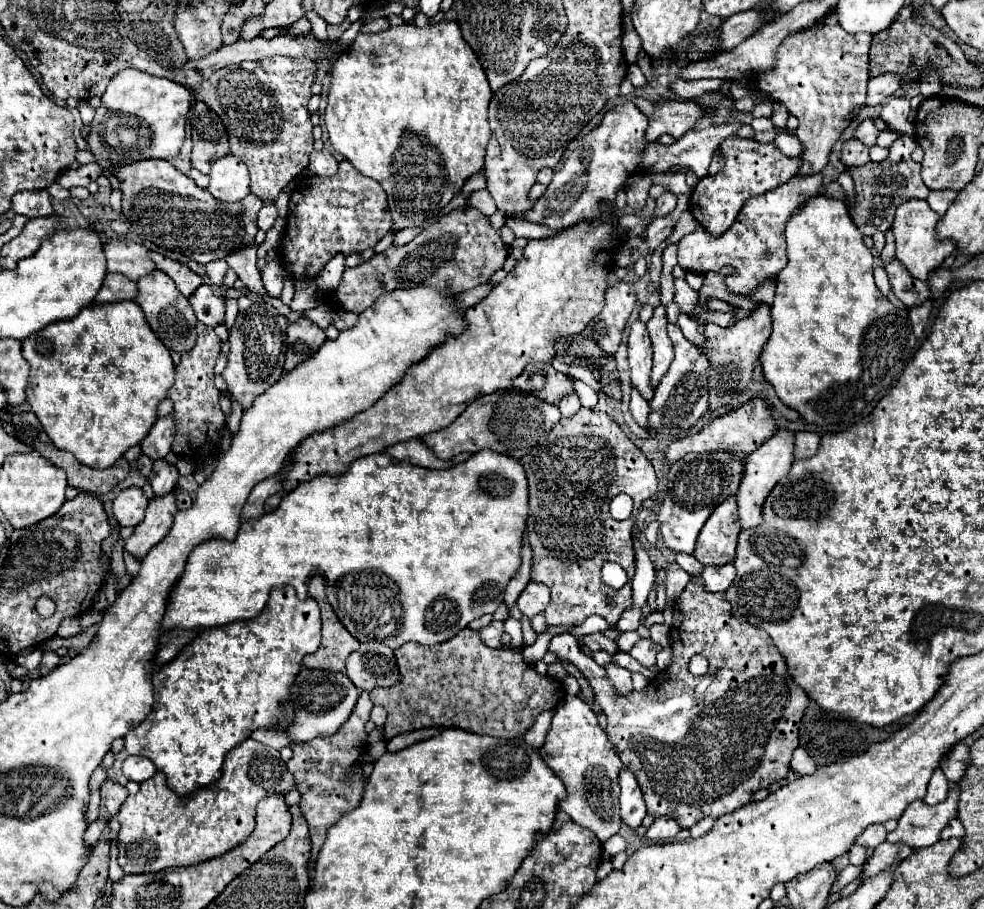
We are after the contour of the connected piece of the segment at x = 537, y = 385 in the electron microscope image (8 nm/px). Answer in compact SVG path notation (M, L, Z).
M531 361L519 377L513 379L513 385L521 391L533 393L535 397L547 401L547 403L559 403L563 395L573 391L573 381L555 371L551 363L537 363Z

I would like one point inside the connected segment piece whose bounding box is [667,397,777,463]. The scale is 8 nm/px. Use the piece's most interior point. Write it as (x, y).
(743, 430)

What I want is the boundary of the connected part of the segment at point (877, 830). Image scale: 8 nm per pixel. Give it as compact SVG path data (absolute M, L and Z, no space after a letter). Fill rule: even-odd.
M867 827L861 835L859 835L859 839L855 841L857 845L863 845L865 849L875 849L877 845L881 845L883 841L885 841L885 835L887 835L887 831L885 831L885 827Z

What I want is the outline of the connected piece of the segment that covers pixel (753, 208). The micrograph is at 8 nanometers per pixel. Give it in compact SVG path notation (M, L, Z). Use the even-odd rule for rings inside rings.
M811 173L811 175L795 175L787 183L779 185L773 191L767 191L765 195L757 195L747 199L743 205L739 217L731 225L729 231L725 231L721 237L711 237L703 227L697 227L693 233L685 235L677 243L677 259L679 265L685 271L695 273L707 273L707 271L719 271L721 267L733 267L735 273L727 275L727 287L737 295L751 295L761 283L775 281L779 271L787 265L787 253L785 253L785 225L789 217L795 213L795 209L803 207L807 199L821 193L823 175Z

